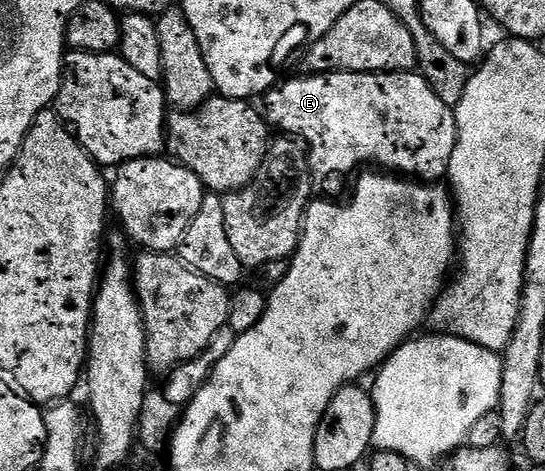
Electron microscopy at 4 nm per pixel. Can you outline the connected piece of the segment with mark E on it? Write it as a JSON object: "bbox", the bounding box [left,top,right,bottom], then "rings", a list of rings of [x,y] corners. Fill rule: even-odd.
{"bbox":[266,72,456,199],"rings":[[[419,72],[299,76],[267,94],[266,120],[273,130],[280,129],[276,131],[297,138],[307,146],[312,187],[321,198],[332,199],[340,195],[336,193],[343,191],[344,177],[351,178],[365,167],[379,167],[424,183],[436,183],[447,178],[450,159],[456,150],[456,115],[453,106],[442,103],[442,99],[434,95],[430,83]]]}

